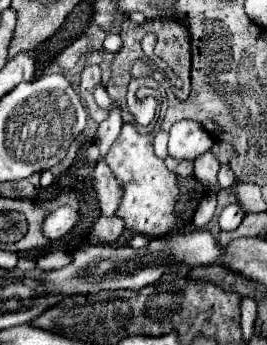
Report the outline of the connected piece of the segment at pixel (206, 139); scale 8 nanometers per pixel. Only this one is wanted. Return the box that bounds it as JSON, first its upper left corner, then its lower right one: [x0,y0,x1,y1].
[168,120,214,160]

